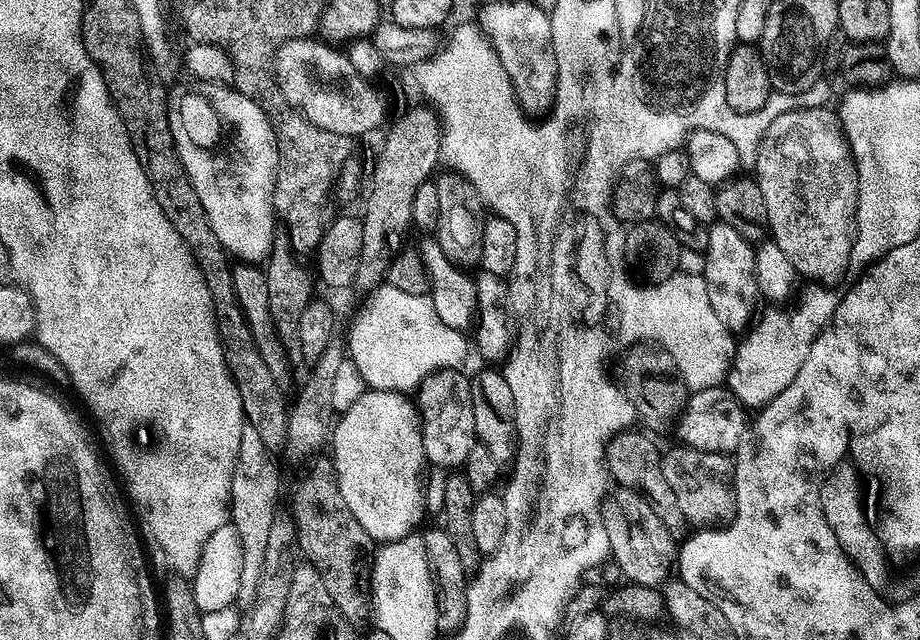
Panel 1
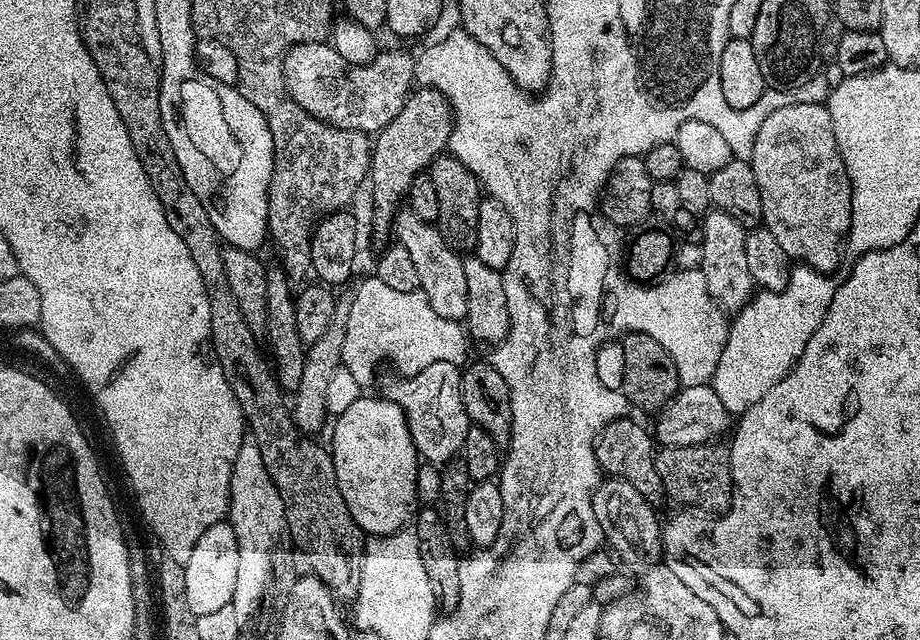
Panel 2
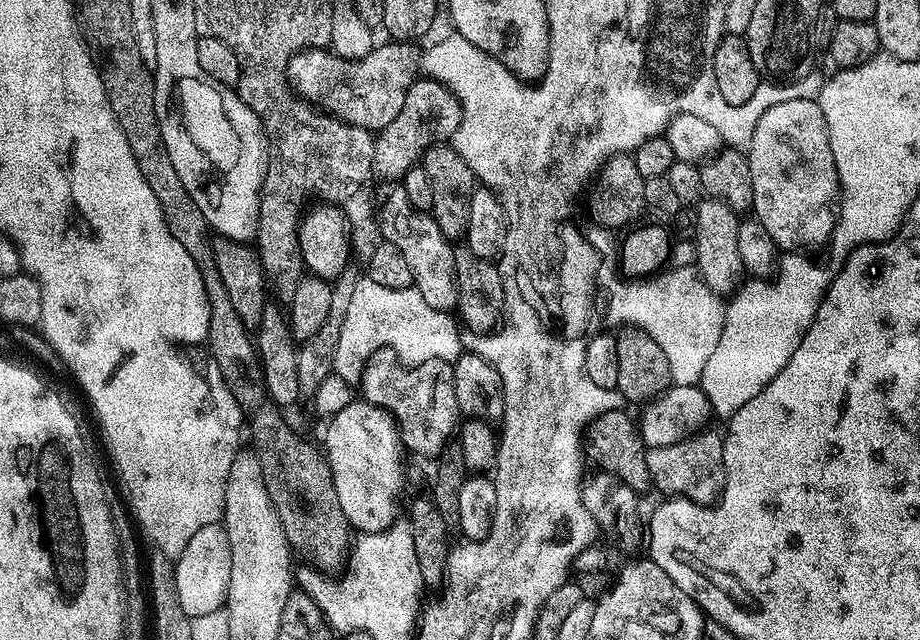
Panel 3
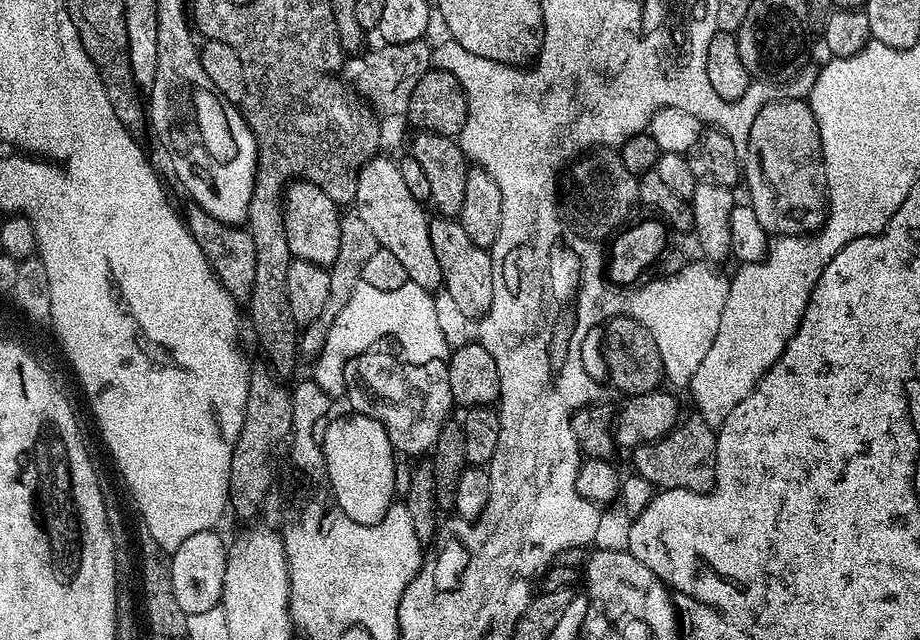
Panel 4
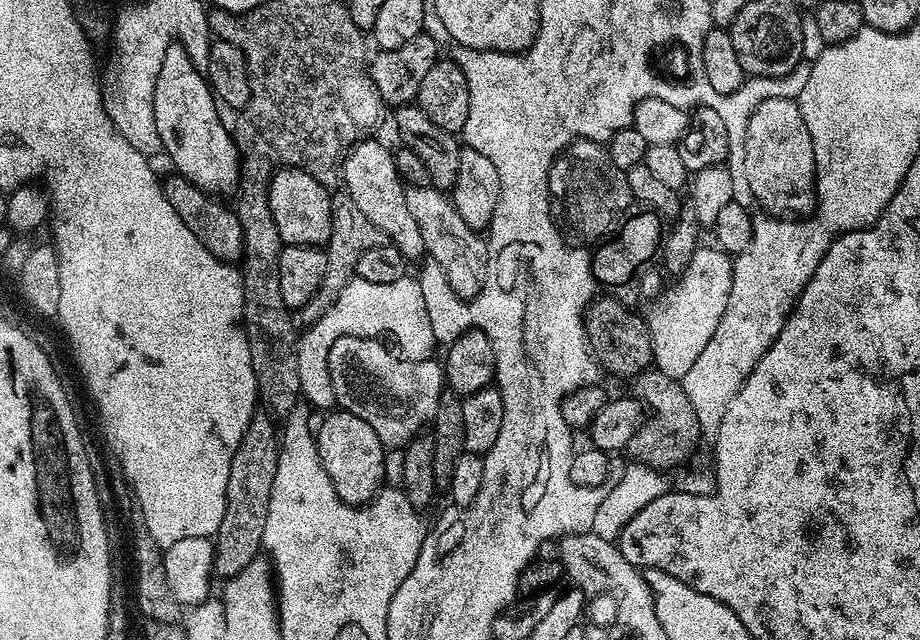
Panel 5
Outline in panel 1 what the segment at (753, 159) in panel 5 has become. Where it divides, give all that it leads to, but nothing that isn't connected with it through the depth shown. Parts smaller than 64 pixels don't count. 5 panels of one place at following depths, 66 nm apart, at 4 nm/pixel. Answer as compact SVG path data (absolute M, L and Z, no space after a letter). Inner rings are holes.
M801 106L770 122L770 130L760 143L754 179L766 198L766 214L771 243L776 244L801 277L832 284L849 271L850 250L856 238L856 211L858 210L858 170L852 147L844 137L840 117L828 108Z

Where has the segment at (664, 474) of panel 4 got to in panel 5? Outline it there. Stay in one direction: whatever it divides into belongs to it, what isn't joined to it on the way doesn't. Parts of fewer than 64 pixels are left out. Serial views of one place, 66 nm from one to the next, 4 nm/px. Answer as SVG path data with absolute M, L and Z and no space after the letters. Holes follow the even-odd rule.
M655 366L646 372L640 372L631 381L631 395L641 401L650 415L640 426L640 431L630 438L626 452L632 455L633 461L645 464L648 468L669 470L684 464L692 456L696 443L702 439L698 426L698 418L694 414L694 406L684 393L684 385L679 380L672 380Z

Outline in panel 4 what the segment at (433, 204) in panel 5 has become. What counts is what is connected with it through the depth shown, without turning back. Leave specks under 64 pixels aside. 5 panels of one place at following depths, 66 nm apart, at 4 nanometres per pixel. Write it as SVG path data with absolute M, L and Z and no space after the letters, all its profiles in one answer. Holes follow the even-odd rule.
M432 218L428 225L434 254L438 254L438 264L442 266L443 291L450 294L454 306L458 306L458 310L466 318L486 315L492 308L494 298L494 274L489 249L474 246L474 242L470 242L470 237L466 235L466 230L462 230L459 219Z

